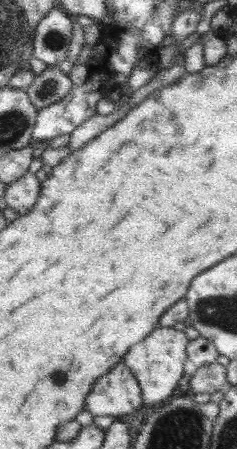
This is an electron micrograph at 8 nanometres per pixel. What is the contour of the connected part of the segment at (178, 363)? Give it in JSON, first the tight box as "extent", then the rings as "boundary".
{"extent":[125,324,192,406],"boundary":[[[160,324],[157,330],[133,347],[133,353],[125,355],[125,364],[127,364],[136,374],[144,389],[145,406],[161,403],[169,399],[175,389],[179,387],[179,381],[185,375],[185,363],[187,363],[187,347],[192,343],[187,337],[187,333],[175,329],[175,327],[166,327]]]}

